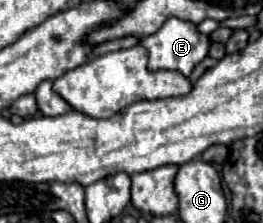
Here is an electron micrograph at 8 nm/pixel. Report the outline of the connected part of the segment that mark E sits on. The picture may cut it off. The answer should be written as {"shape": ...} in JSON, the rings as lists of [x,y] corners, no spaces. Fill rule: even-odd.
{"shape":[[[168,18],[158,32],[142,38],[142,46],[150,54],[150,62],[148,62],[148,70],[150,72],[156,72],[156,70],[178,70],[178,72],[182,72],[188,78],[190,72],[208,56],[210,38],[206,34],[198,32],[198,26],[188,22],[188,20]]]}

